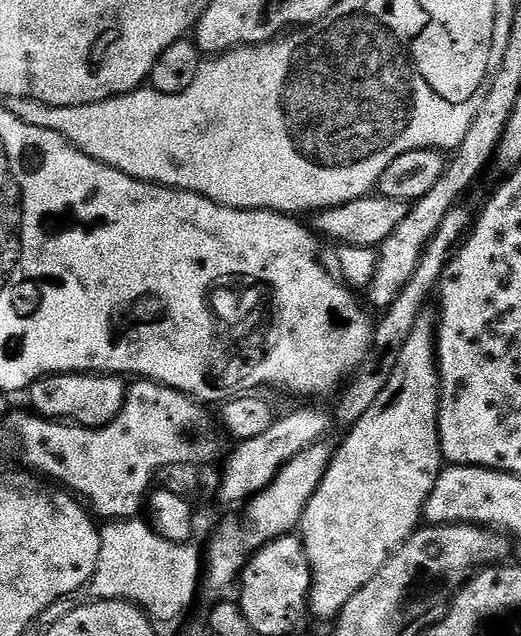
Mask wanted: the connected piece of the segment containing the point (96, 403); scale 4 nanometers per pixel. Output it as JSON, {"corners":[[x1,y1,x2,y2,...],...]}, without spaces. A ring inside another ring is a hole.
{"corners":[[46,374,27,387,28,409,42,418,68,420,74,426,89,426,98,430,115,420,123,408,126,389,126,383,111,374]]}

